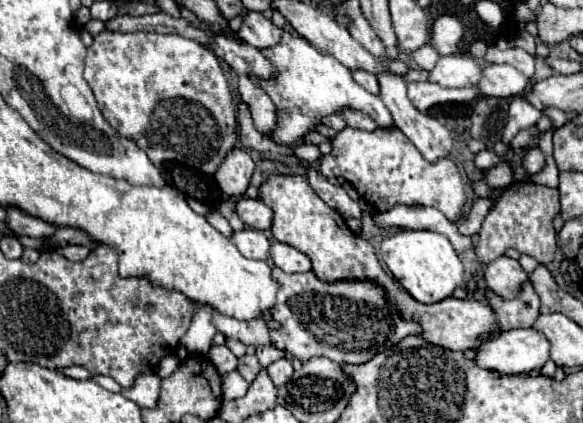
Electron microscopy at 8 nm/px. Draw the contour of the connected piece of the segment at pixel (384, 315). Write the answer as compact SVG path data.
M273 268L273 278L281 284L277 294L277 308L273 308L273 318L281 324L279 330L271 330L271 340L277 348L289 352L293 358L307 362L313 356L323 356L333 362L349 362L361 364L367 362L371 356L385 350L385 346L395 346L409 334L419 334L421 328L415 322L405 322L395 314L391 304L387 302L385 290L371 282L335 282L327 284L321 282L313 272L305 274L285 274L279 268Z

